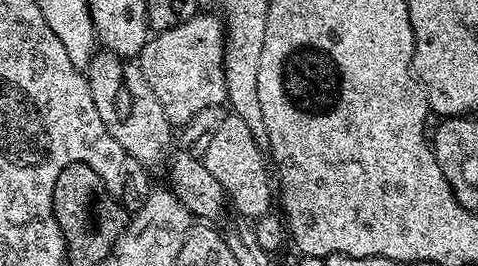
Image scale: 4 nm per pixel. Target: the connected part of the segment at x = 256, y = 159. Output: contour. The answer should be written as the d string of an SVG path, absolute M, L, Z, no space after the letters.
M227 115L224 123L220 123L216 135L212 135L212 143L208 143L208 151L201 154L201 158L209 173L216 178L216 183L220 183L232 209L234 205L238 212L235 214L239 218L257 219L271 212L273 205L270 204L273 201L275 204L276 201L272 169L268 164L267 154L262 153L260 147L256 147L256 139L252 139L252 131L248 128L248 123L244 123L244 119Z

